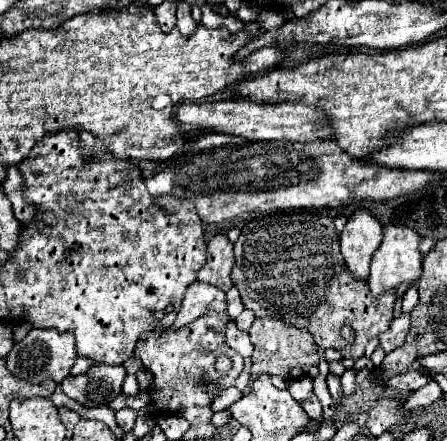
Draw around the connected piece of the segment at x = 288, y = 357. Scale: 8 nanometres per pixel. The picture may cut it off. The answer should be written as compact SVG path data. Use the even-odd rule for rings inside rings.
M254 320L248 334L254 344L252 376L276 374L284 380L296 380L300 376L306 376L312 366L320 364L318 346L316 346L312 334L302 332L290 324L284 324L282 320Z

